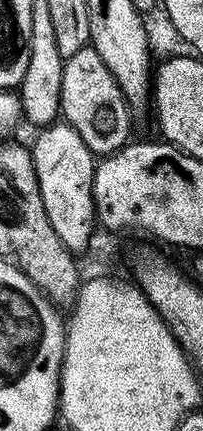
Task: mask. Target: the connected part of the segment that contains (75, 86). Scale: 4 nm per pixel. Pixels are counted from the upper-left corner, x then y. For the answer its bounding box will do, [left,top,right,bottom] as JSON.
[60,44,133,156]

